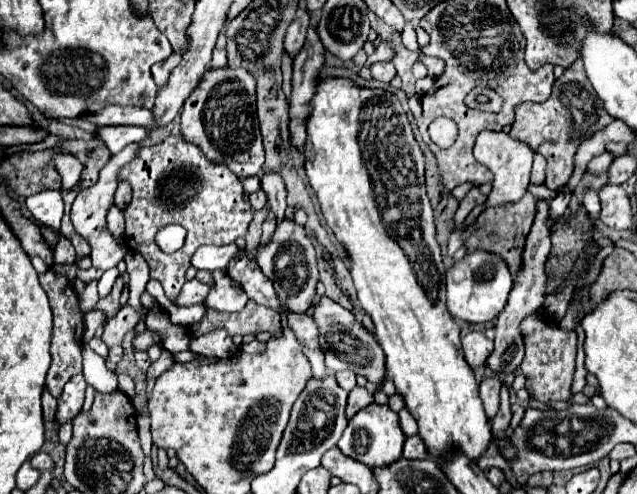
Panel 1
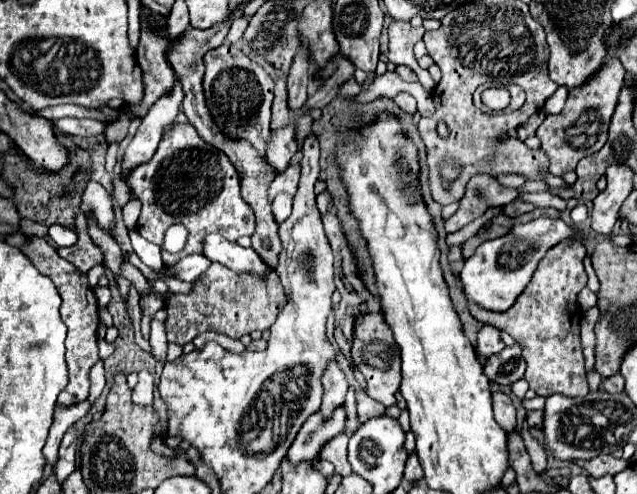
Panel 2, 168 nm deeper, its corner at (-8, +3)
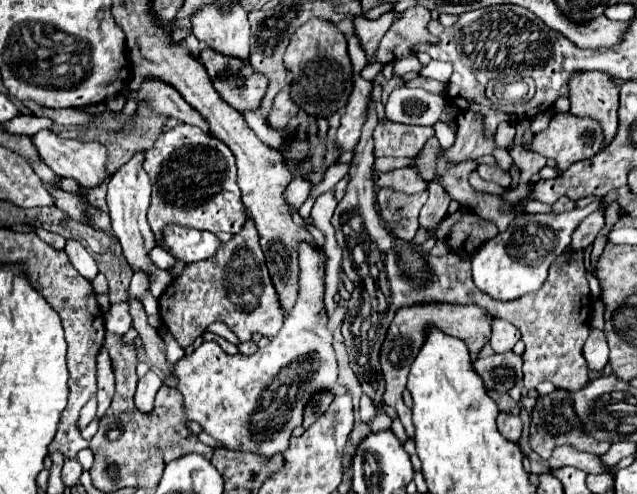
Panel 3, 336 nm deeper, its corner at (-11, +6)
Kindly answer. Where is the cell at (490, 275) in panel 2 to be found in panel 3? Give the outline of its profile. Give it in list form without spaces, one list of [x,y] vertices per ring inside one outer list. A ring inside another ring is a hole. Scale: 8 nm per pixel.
[[[602,199],[596,200],[585,208],[576,208],[564,214],[522,214],[516,216],[506,232],[500,232],[496,238],[480,246],[472,256],[472,278],[474,284],[496,300],[516,300],[532,290],[538,290],[546,276],[550,264],[570,246],[570,236],[576,226],[598,209],[606,209],[608,204]]]

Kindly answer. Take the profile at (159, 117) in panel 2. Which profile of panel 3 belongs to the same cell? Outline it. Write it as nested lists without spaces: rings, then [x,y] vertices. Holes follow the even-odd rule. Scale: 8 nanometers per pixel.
[[[136,154],[128,164],[124,164],[108,182],[108,210],[110,210],[110,218],[112,218],[112,230],[118,234],[118,240],[122,244],[122,254],[128,262],[128,266],[138,272],[146,272],[150,276],[150,294],[154,298],[160,298],[160,294],[168,288],[168,284],[172,282],[172,276],[164,270],[160,270],[152,260],[150,260],[150,250],[156,246],[156,238],[154,232],[150,230],[150,224],[146,220],[146,210],[148,210],[148,202],[150,202],[150,192],[152,192],[152,184],[148,174],[142,168],[142,158],[144,154]]]

